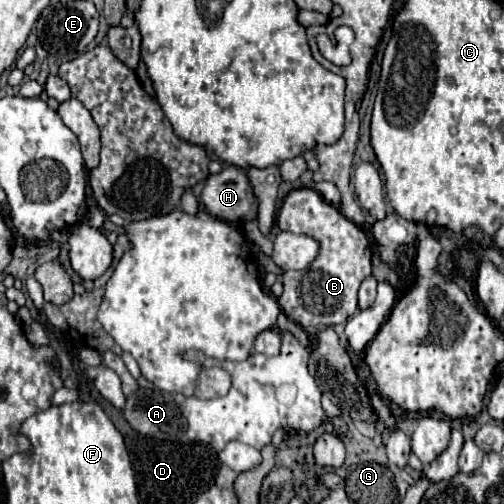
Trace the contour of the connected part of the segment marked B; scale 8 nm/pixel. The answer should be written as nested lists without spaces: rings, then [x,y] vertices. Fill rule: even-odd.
[[[298,188],[286,196],[282,210],[278,214],[278,226],[282,230],[294,232],[294,234],[308,234],[320,242],[320,254],[308,268],[304,268],[300,272],[290,272],[290,274],[286,272],[284,294],[278,298],[282,312],[290,320],[298,322],[304,330],[314,330],[320,326],[334,326],[334,324],[346,322],[358,310],[358,296],[356,294],[358,294],[362,280],[372,274],[372,264],[370,264],[372,246],[370,246],[368,236],[354,222],[344,218],[338,208],[330,206],[314,188]]]

